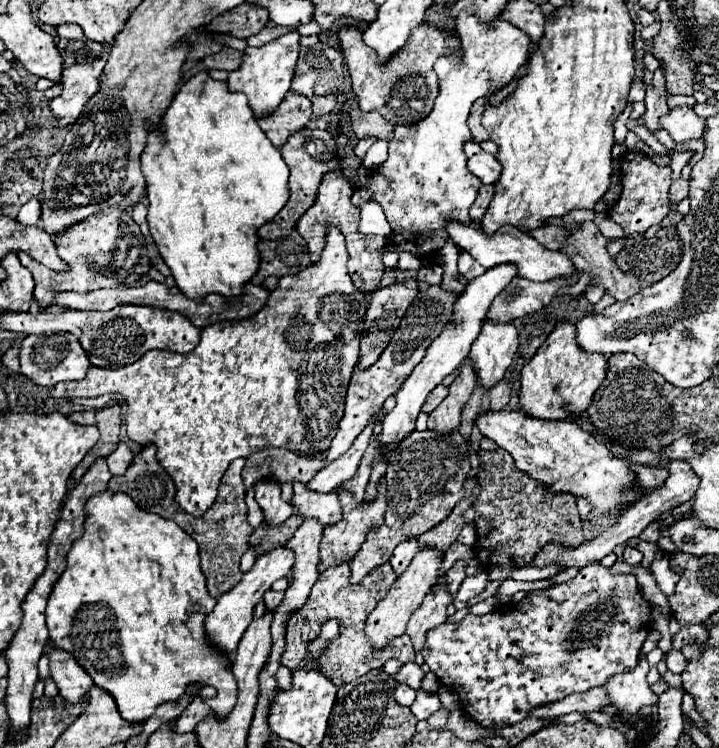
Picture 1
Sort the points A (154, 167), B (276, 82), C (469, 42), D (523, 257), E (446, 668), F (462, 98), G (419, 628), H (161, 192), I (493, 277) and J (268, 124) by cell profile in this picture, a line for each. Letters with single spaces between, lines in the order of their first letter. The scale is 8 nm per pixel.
A H
B
C F
D
E
G
I
J

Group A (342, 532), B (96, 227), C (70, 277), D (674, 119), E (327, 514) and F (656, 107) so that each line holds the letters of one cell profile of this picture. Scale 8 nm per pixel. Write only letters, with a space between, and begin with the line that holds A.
A
B C
D
E
F

